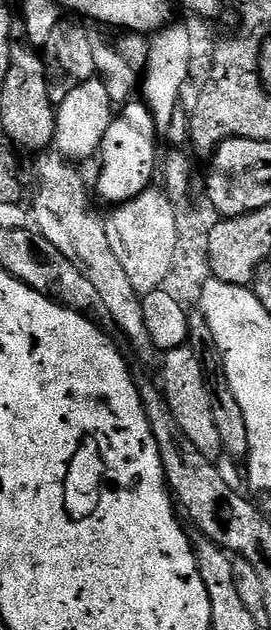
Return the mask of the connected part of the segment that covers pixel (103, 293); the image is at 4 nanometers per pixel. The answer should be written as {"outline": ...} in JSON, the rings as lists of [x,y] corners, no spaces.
{"outline":[[[42,152],[37,155],[38,163],[34,170],[38,173],[38,187],[34,190],[34,210],[32,206],[32,222],[39,234],[42,234],[96,288],[100,296],[100,304],[105,317],[110,317],[122,329],[122,334],[134,345],[134,350],[150,362],[156,357],[154,341],[148,336],[148,324],[144,324],[144,308],[142,295],[132,288],[128,275],[120,260],[116,260],[116,252],[112,252],[112,244],[108,244],[108,232],[105,221],[90,207],[91,191],[86,191],[86,182],[78,175],[77,165],[71,164],[57,152]]]}

